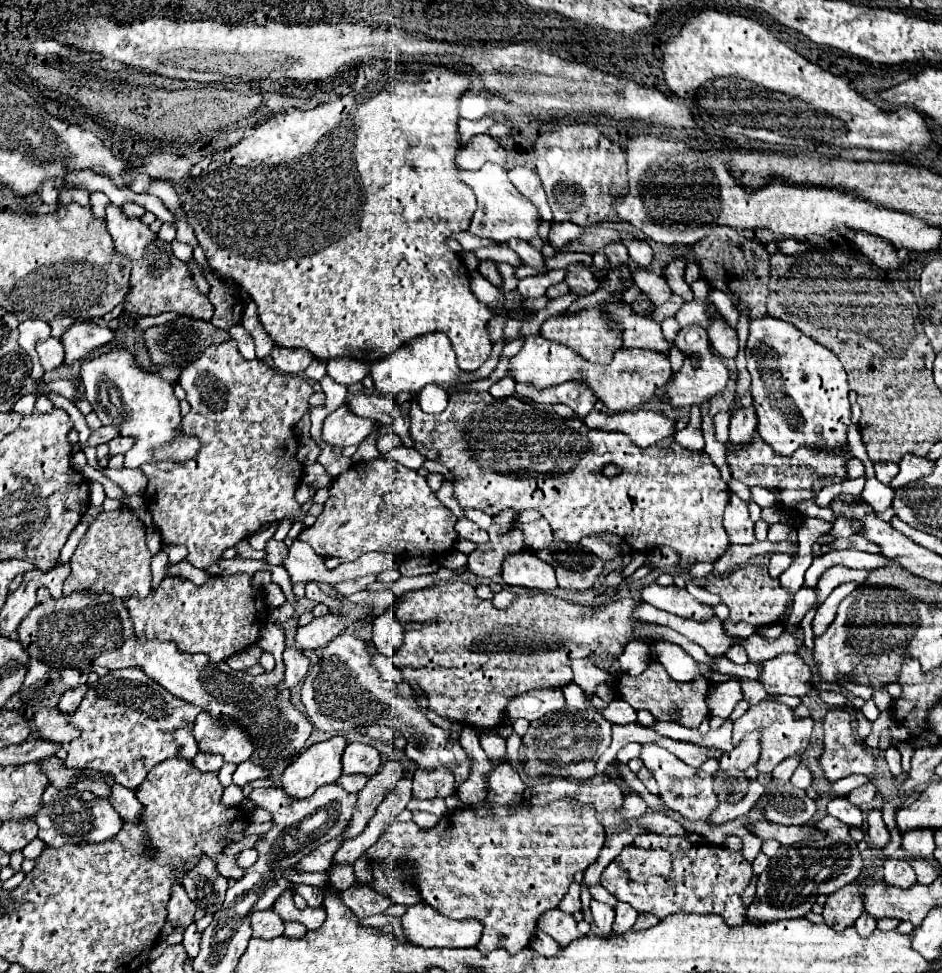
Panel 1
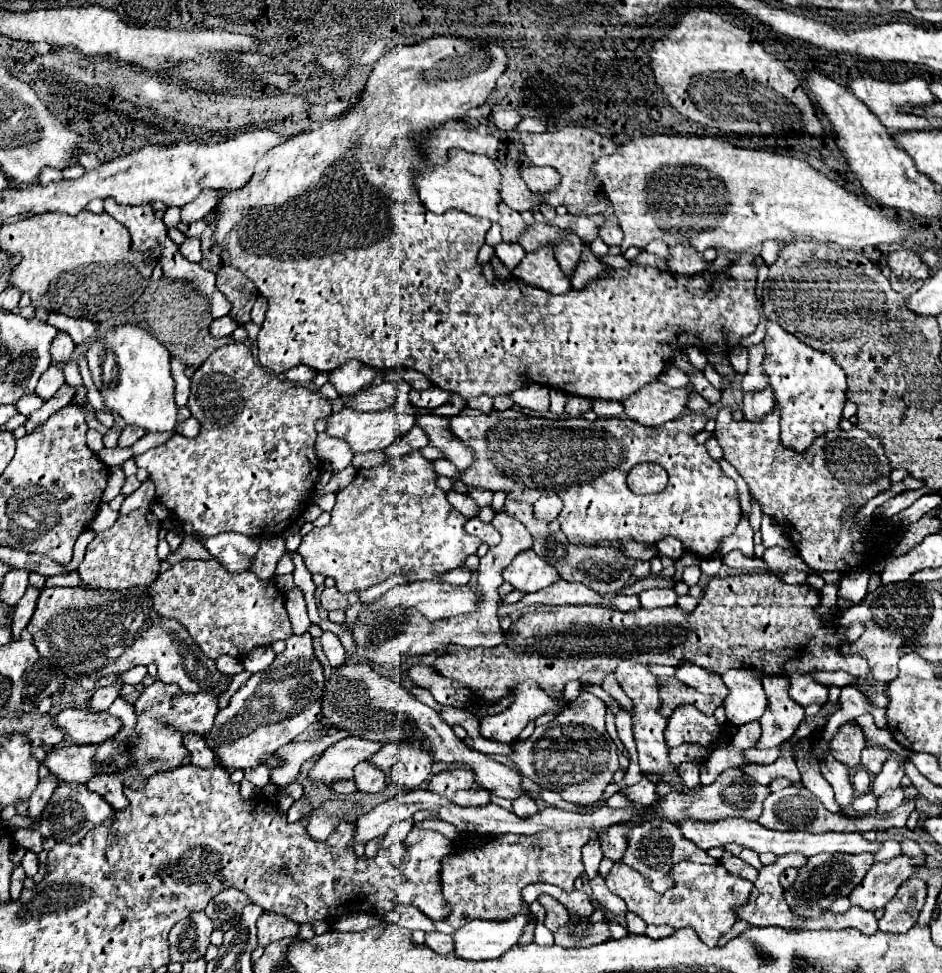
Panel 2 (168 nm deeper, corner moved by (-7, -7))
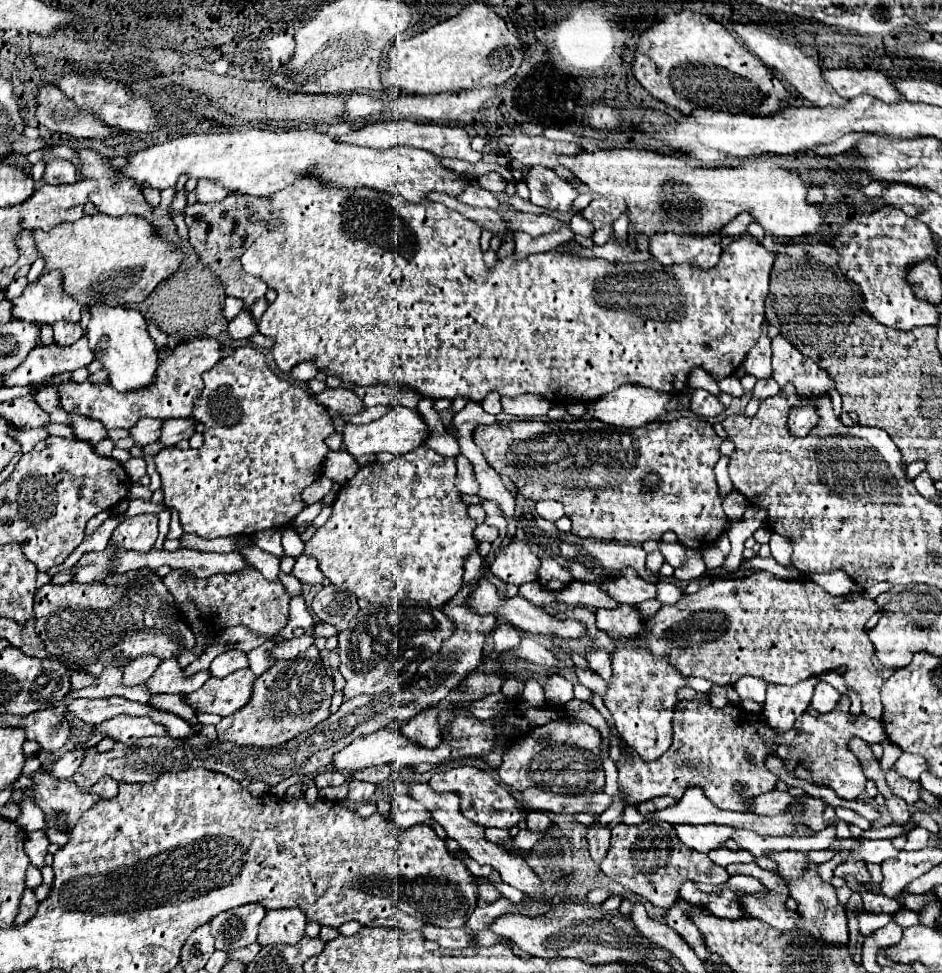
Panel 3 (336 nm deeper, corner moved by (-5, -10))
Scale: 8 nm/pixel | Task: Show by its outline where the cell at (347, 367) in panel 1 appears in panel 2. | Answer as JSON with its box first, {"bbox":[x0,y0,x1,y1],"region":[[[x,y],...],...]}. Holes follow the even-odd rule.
{"bbox":[330,360,378,394],"region":[[[350,360],[344,366],[330,372],[330,382],[340,394],[356,394],[364,386],[370,386],[378,372],[360,364],[358,360]]]}

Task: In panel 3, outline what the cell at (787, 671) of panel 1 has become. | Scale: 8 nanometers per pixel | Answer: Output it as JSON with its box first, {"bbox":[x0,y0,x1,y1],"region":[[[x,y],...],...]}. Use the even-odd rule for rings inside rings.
{"bbox":[810,681,840,713],"region":[[[820,681],[820,683],[816,685],[814,695],[812,695],[810,707],[818,709],[820,713],[828,713],[828,711],[832,711],[832,709],[834,709],[834,705],[838,703],[838,699],[840,699],[838,691],[836,691],[832,685],[828,685],[828,683]]]}

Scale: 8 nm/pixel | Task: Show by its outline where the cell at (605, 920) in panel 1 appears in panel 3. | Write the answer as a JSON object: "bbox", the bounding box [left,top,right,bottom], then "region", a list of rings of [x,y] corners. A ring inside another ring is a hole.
{"bbox":[587,825,611,867],"region":[[[591,825],[587,831],[587,840],[590,857],[596,867],[602,863],[602,860],[606,857],[608,848],[610,846],[611,832],[606,826],[598,827],[597,825]]]}

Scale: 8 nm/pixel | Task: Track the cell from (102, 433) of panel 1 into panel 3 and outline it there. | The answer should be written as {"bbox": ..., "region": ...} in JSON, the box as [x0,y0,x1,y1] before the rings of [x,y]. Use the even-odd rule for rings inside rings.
{"bbox":[130,417,162,447],"region":[[[144,417],[130,429],[130,439],[134,441],[136,447],[144,447],[144,445],[148,445],[148,443],[158,439],[160,427],[162,427],[162,419]]]}

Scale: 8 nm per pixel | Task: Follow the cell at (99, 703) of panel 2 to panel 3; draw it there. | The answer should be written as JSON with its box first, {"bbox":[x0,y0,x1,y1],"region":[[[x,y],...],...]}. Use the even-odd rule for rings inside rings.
{"bbox":[122,657,160,687],"region":[[[138,657],[134,661],[130,661],[124,669],[124,679],[122,685],[126,687],[134,687],[134,685],[142,685],[158,667],[160,659],[158,657]]]}

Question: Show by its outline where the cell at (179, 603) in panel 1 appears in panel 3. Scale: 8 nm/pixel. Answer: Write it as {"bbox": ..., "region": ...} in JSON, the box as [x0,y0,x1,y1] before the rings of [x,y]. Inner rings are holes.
{"bbox":[162,569,290,651],"region":[[[172,569],[166,577],[162,577],[162,583],[170,589],[170,593],[172,593],[172,597],[174,597],[174,601],[176,601],[176,609],[180,611],[180,615],[182,615],[182,619],[186,621],[186,625],[196,633],[196,635],[200,635],[202,639],[206,639],[206,647],[204,647],[204,651],[208,649],[208,647],[212,647],[214,645],[214,641],[216,641],[216,637],[226,629],[226,627],[232,627],[232,625],[244,625],[246,629],[250,629],[254,635],[258,635],[258,637],[266,637],[266,639],[272,639],[272,641],[280,641],[278,639],[278,633],[286,627],[286,623],[288,623],[288,603],[290,603],[290,597],[288,597],[288,593],[286,593],[286,589],[284,589],[284,585],[280,583],[280,581],[266,581],[264,577],[262,577],[262,573],[260,571],[256,571],[256,569],[246,569],[246,573],[234,573],[234,575],[214,575],[214,577],[208,577],[208,579],[198,579],[198,577],[192,577],[188,571],[184,571],[184,569]]]}

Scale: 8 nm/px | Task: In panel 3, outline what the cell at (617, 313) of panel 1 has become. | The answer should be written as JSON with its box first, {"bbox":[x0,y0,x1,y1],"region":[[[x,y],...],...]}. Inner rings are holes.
{"bbox":[690,389,724,417],"region":[[[698,389],[698,391],[694,391],[692,407],[690,409],[696,415],[700,415],[700,417],[716,417],[716,415],[720,415],[724,411],[724,405],[712,393]]]}

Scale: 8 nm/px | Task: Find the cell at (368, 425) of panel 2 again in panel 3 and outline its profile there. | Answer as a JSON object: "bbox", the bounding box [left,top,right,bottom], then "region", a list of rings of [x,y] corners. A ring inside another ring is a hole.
{"bbox":[344,407,428,457],"region":[[[392,407],[384,417],[376,419],[372,423],[366,423],[366,425],[354,425],[354,423],[344,425],[344,447],[354,457],[376,455],[382,451],[388,451],[398,457],[402,453],[416,449],[426,439],[428,439],[428,425],[424,423],[422,415],[418,411],[412,411],[406,407]]]}

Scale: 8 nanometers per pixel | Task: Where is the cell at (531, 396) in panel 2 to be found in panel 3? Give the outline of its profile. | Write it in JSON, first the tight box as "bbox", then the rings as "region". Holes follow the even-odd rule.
{"bbox":[502,395,552,419],"region":[[[516,395],[516,397],[502,397],[502,409],[516,419],[540,419],[547,415],[552,403],[542,395]]]}

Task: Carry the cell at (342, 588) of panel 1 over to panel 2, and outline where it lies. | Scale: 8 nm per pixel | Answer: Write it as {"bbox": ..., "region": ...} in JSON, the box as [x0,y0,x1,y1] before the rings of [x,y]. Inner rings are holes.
{"bbox":[320,588,358,610],"region":[[[326,588],[320,596],[320,606],[324,610],[348,610],[352,604],[358,602],[358,592],[340,594],[336,588]]]}

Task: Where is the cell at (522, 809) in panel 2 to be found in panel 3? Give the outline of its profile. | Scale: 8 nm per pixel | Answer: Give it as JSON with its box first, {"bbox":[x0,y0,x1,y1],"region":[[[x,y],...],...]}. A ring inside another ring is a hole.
{"bbox":[526,811,552,831],"region":[[[528,811],[528,815],[526,815],[526,827],[528,829],[544,831],[544,829],[548,829],[548,825],[552,825],[552,821],[548,819],[546,813],[542,813],[542,811]]]}

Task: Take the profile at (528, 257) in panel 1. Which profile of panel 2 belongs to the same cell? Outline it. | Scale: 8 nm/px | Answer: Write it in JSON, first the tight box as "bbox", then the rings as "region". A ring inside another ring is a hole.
{"bbox":[500,202,524,242],"region":[[[500,202],[500,228],[502,228],[502,236],[504,242],[516,242],[516,238],[524,232],[524,220],[522,216],[508,208],[504,202]]]}

